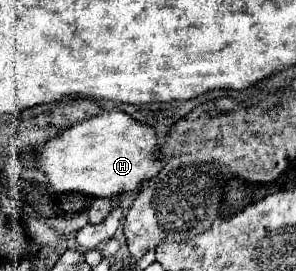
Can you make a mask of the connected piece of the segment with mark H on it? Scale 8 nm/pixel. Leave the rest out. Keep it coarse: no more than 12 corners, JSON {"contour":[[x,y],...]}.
{"contour":[[118,109],[42,143],[50,193],[102,199],[162,169],[156,131]]}

